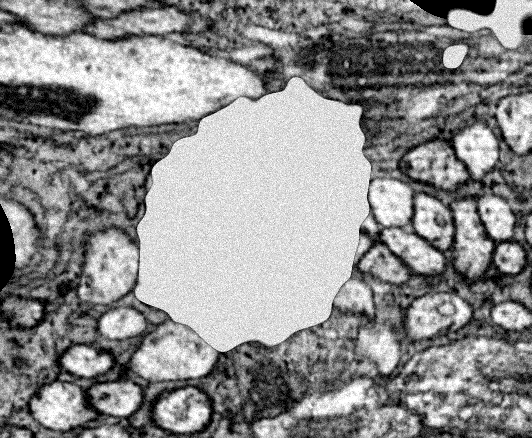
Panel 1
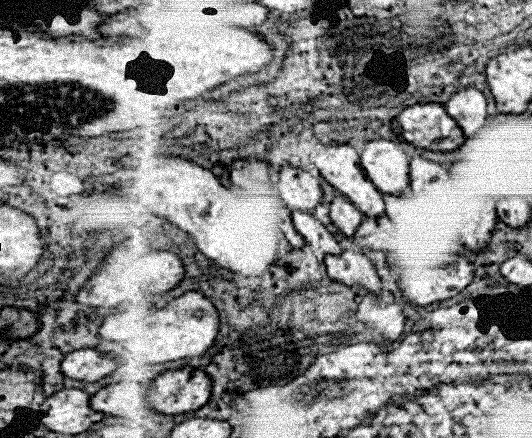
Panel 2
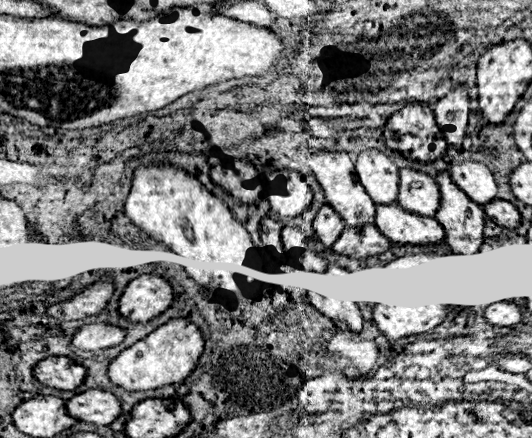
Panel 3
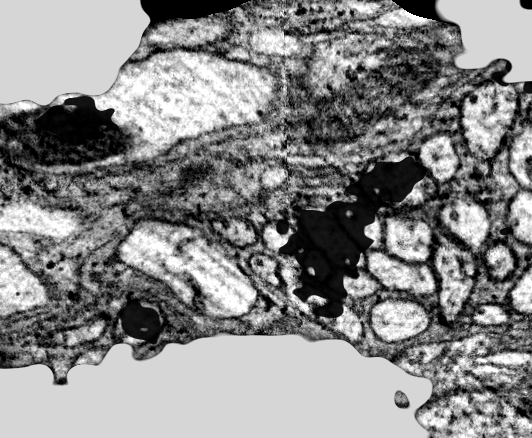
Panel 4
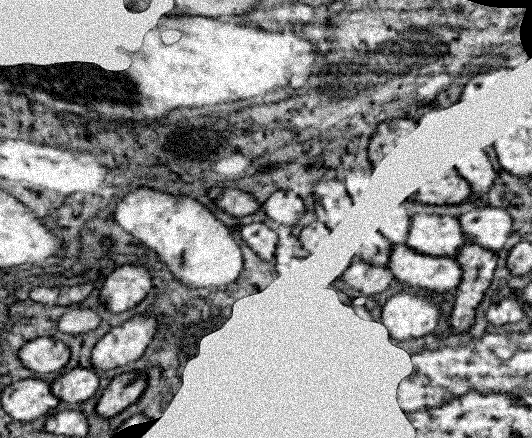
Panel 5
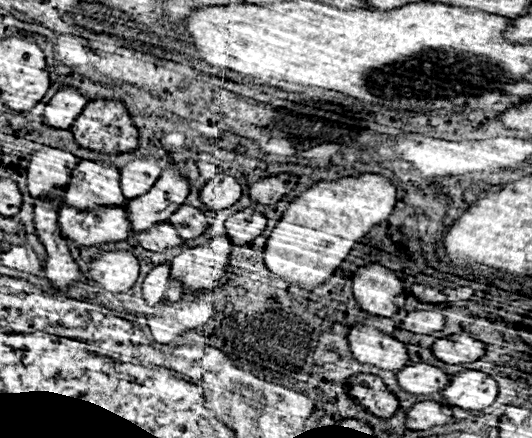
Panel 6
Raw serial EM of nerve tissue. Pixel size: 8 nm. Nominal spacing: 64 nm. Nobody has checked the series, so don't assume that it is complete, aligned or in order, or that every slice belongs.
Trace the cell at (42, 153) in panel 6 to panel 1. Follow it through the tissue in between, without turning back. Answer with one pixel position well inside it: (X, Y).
(495, 211)

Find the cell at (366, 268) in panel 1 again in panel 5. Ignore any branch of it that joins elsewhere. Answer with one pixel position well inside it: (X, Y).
(362, 276)

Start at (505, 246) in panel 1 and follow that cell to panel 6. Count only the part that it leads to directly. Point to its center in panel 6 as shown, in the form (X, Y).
(4, 198)

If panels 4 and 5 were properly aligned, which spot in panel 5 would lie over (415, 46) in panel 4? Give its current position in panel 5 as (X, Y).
(424, 23)

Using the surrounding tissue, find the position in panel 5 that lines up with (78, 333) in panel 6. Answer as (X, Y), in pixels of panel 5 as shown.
(438, 388)

